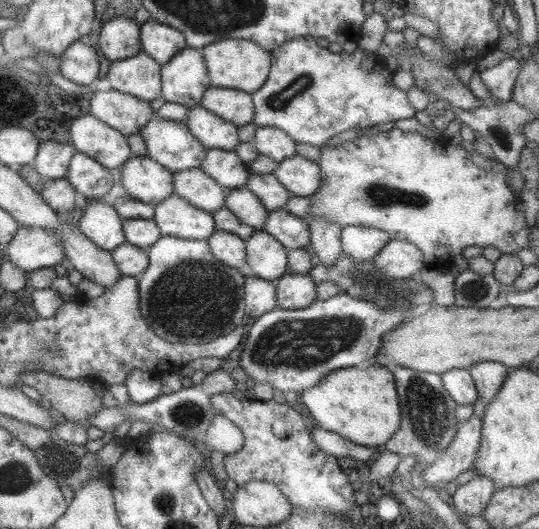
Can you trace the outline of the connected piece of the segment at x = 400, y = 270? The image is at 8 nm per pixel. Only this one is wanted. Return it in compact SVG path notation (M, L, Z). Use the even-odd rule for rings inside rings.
M390 240L373 257L373 262L386 278L405 281L417 276L424 261L421 251L413 243Z

